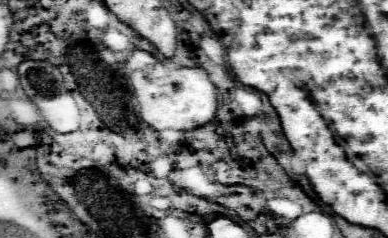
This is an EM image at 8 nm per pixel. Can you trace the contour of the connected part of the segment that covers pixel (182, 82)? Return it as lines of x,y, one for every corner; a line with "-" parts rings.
133,50
125,62
125,72
139,100
139,116
155,130
193,130
213,120
217,110
217,88
209,80
207,70
193,66
175,66
157,60
151,52

